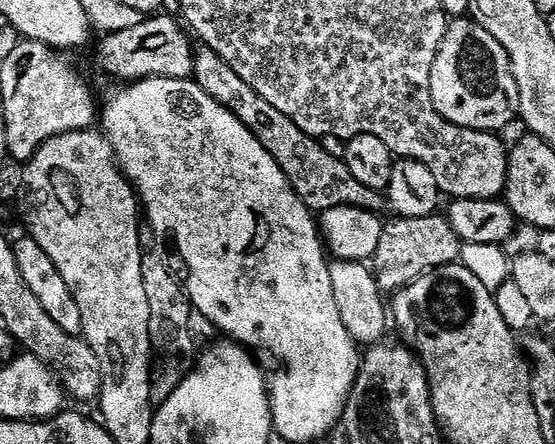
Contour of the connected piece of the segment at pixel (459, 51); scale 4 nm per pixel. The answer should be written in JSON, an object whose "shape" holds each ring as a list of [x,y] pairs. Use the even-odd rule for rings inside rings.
{"shape":[[[455,19],[448,24],[447,34],[443,37],[439,54],[431,68],[431,104],[436,114],[459,125],[460,129],[479,129],[483,133],[500,131],[499,129],[505,128],[514,117],[516,119],[520,116],[517,79],[505,47],[478,20],[469,20]]]}

